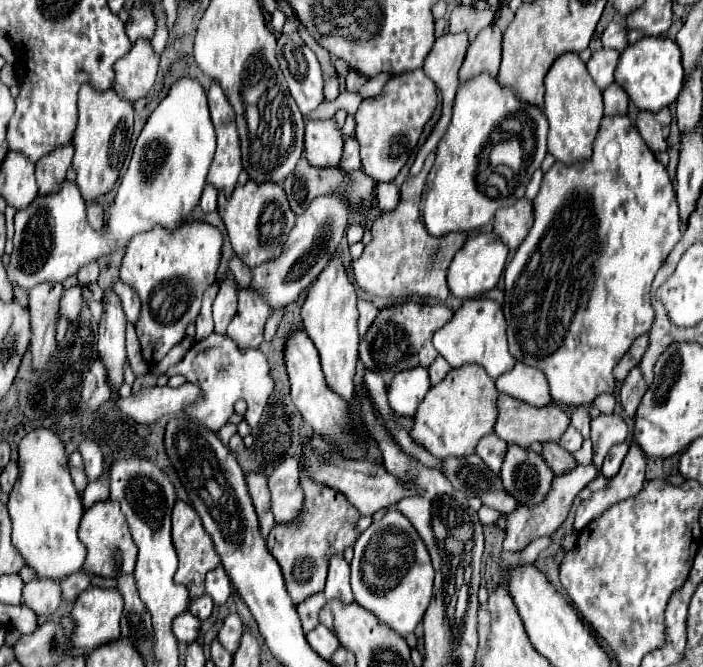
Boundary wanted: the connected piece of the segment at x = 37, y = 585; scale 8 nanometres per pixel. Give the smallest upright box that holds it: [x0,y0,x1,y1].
[23,578,61,616]

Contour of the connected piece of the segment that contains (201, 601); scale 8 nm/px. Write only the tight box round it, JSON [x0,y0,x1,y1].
[189,594,213,622]

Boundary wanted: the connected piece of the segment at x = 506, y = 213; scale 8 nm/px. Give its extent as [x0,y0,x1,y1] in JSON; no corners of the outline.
[493,198,533,250]

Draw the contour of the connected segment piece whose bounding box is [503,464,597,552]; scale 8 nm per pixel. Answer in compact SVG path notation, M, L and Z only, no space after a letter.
M593 464L577 466L575 470L571 470L563 476L555 476L551 492L547 494L547 498L539 506L517 508L513 514L507 516L507 536L503 540L503 552L523 552L533 540L537 540L541 536L551 536L567 518L567 512L569 512L575 496L595 478L597 478L597 468Z

